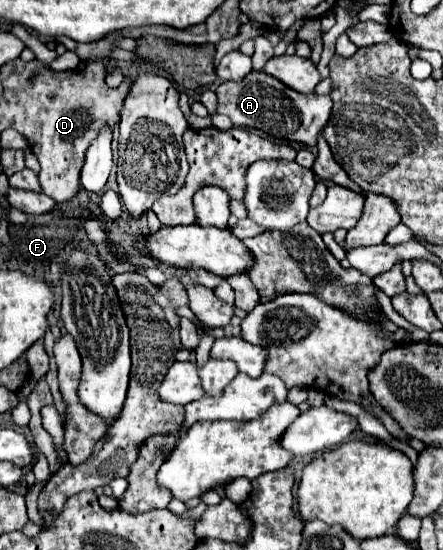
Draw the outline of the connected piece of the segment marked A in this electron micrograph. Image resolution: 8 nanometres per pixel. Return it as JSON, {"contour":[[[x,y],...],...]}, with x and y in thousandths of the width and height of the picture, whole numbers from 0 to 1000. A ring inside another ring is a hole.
{"contour":[[[569,129],[546,147],[510,147],[488,162],[492,173],[492,205],[515,209],[528,231],[569,231],[582,238],[596,238],[609,249],[646,253],[646,256],[673,256],[695,267],[713,267],[718,245],[727,242],[727,231],[736,231],[749,202],[749,180],[745,173],[686,173],[673,169],[641,151],[632,151],[623,140],[609,140],[605,133]]]}

